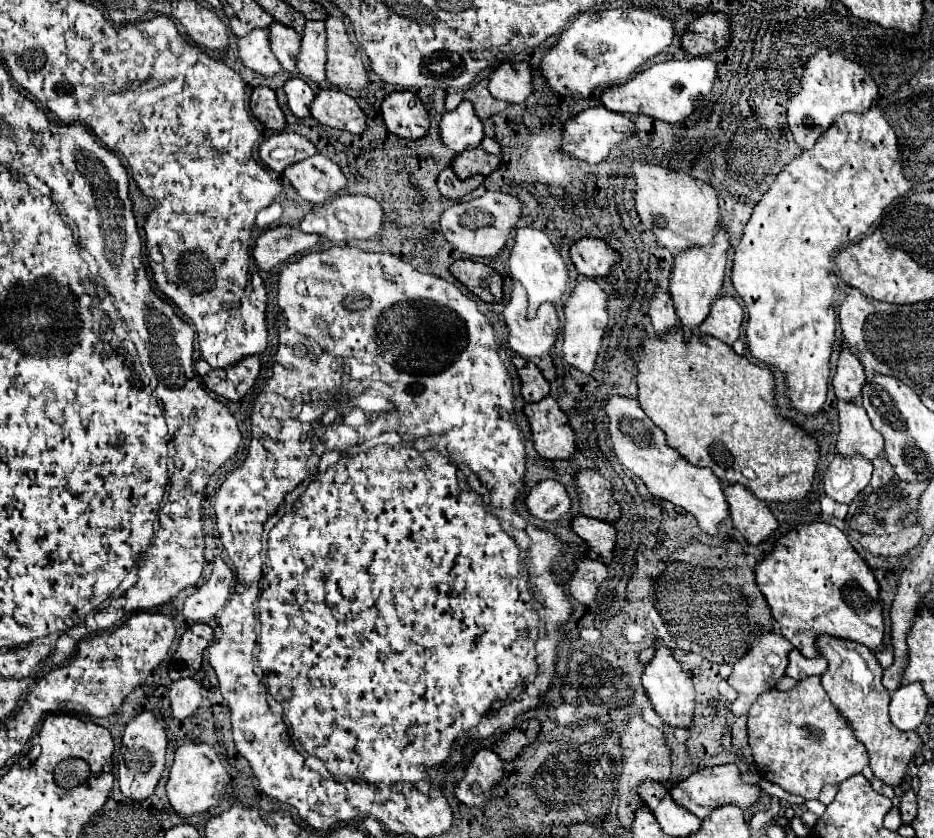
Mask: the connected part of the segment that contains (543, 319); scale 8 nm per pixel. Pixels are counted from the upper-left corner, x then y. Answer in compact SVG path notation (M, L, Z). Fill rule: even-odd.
M519 281L511 283L511 299L503 309L503 319L505 319L505 325L509 329L509 337L507 337L509 351L513 351L513 353L527 359L527 357L539 357L555 345L555 339L557 339L557 333L559 333L559 319L557 319L555 307L551 303L543 303L535 311L535 315L529 315L529 311L527 311L527 293L519 285Z

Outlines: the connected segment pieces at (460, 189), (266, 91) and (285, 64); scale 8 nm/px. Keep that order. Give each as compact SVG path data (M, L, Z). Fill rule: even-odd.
M443 169L437 177L437 185L439 185L441 195L449 197L449 199L463 199L473 189L477 189L481 183L483 183L483 175L467 177L465 181L461 181L451 169Z
M255 87L249 101L251 113L273 131L281 131L285 127L285 115L277 105L277 97L269 87Z
M275 21L269 25L269 37L271 37L271 51L275 53L277 61L281 63L281 67L285 71L293 73L295 57L299 53L299 45L301 45L301 35Z

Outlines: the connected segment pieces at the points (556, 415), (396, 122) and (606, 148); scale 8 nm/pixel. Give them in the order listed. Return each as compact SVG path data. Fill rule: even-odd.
M553 397L527 403L523 413L531 427L531 439L543 459L567 459L575 453L575 433Z
M403 91L401 95L403 95L401 99L399 93L385 95L381 103L383 123L397 137L419 139L429 129L429 115L425 111L425 105L411 91Z
M603 105L591 107L591 109L585 109L579 115L571 117L569 121L563 123L561 151L569 157L575 157L575 159L581 159L587 163L601 163L607 159L607 153L611 151L613 145L631 137L631 129L633 129L633 123L625 115L609 111Z

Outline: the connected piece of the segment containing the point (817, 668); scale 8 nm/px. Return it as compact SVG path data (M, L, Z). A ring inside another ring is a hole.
M793 649L789 653L789 665L787 665L787 671L785 675L787 677L793 677L797 681L801 681L803 677L809 677L809 675L821 675L823 671L827 671L827 661L823 657L803 657L797 649Z

